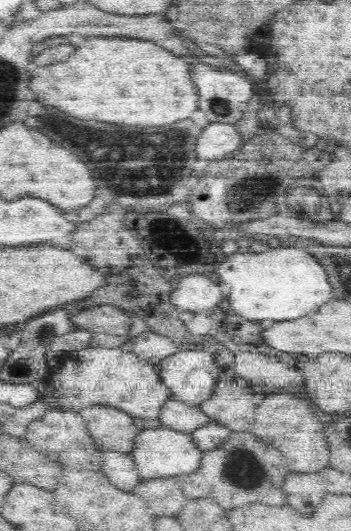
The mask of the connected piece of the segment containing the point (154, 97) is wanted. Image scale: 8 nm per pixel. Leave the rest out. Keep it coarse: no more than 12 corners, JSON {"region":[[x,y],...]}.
{"region":[[93,36],[29,89],[69,117],[161,127],[198,109],[189,65]]}

